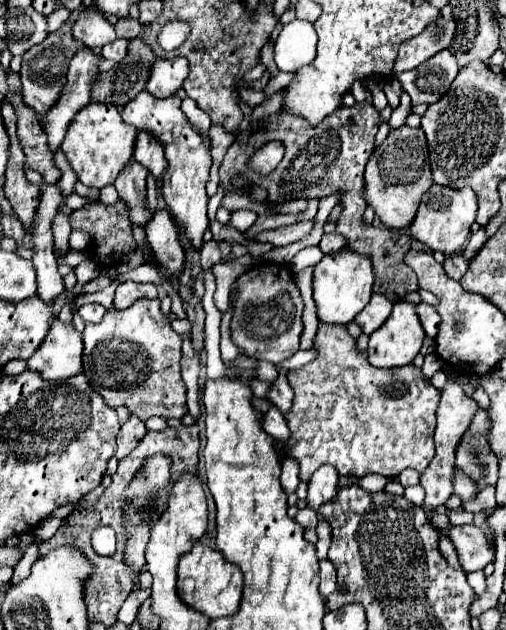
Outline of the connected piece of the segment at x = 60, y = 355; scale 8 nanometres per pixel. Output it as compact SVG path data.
M54 316L54 322L50 324L50 330L46 334L46 342L38 346L38 350L28 358L28 368L38 370L44 380L62 380L70 378L82 372L82 334L76 332L74 324L60 322L58 316Z

